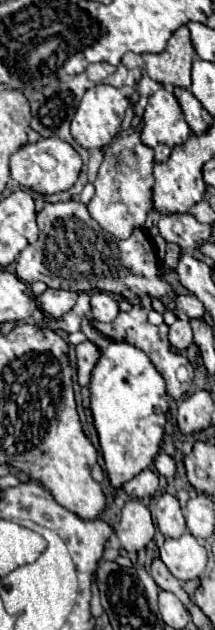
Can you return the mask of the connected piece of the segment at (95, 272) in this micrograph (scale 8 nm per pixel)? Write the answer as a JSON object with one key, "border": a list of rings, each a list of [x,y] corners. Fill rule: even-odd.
{"border":[[[58,201],[46,203],[38,213],[40,237],[34,247],[24,249],[16,259],[16,275],[24,283],[42,281],[52,289],[66,289],[74,293],[82,291],[104,291],[132,297],[158,297],[166,311],[176,309],[176,291],[162,279],[158,267],[158,253],[154,243],[142,229],[136,229],[126,241],[108,235],[88,213],[86,205],[80,201]],[[64,265],[64,277],[62,277]]]}

